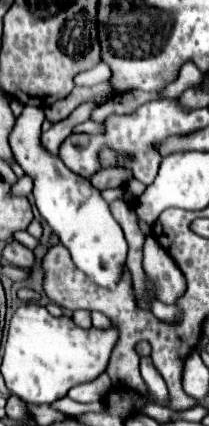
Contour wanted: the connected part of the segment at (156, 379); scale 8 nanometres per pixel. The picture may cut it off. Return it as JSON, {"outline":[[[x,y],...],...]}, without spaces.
{"outline":[[[142,356],[142,360],[140,360],[140,372],[142,372],[144,382],[148,384],[150,394],[156,398],[158,404],[164,404],[166,398],[168,398],[168,388],[166,388],[166,382],[164,382],[162,374],[152,364],[150,356]]]}

